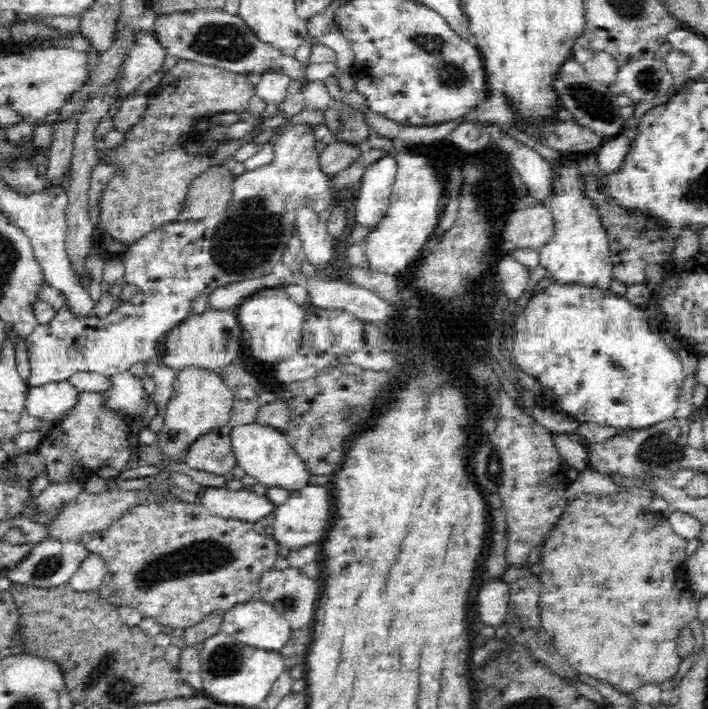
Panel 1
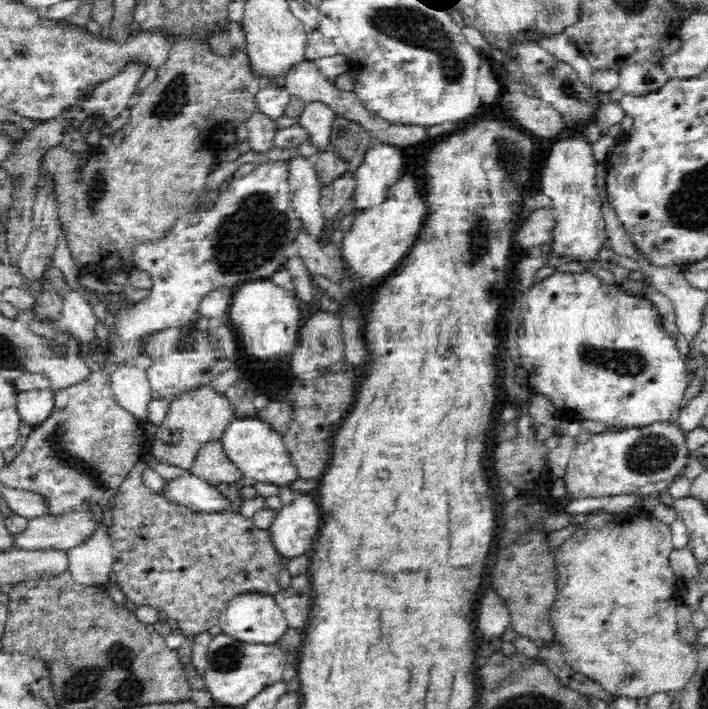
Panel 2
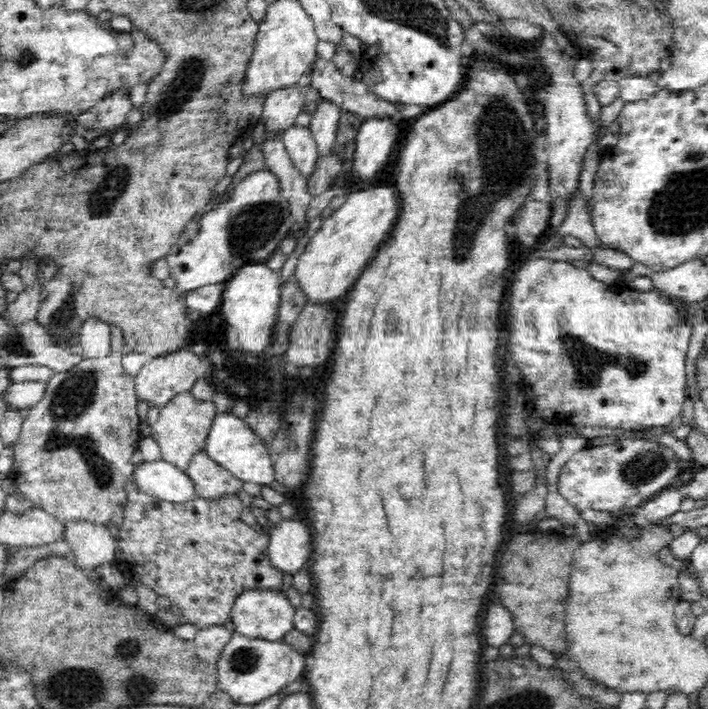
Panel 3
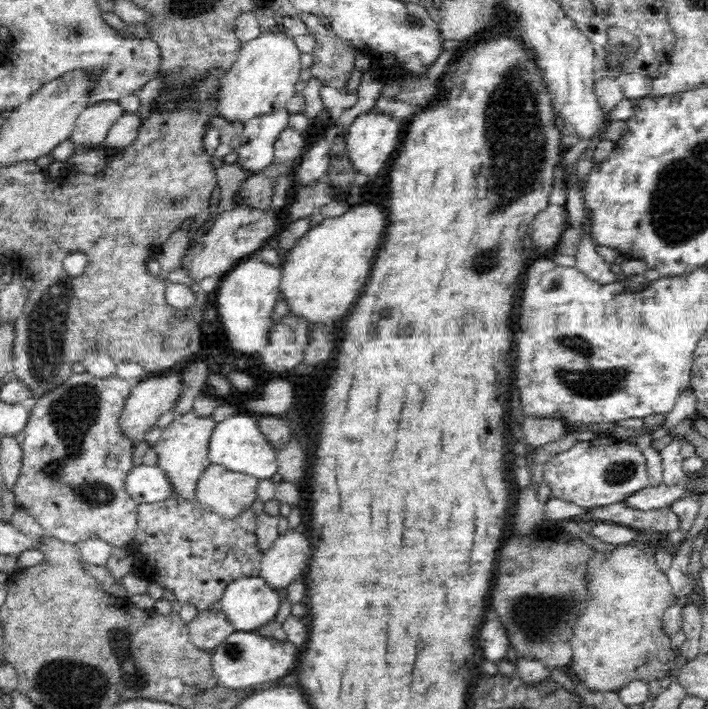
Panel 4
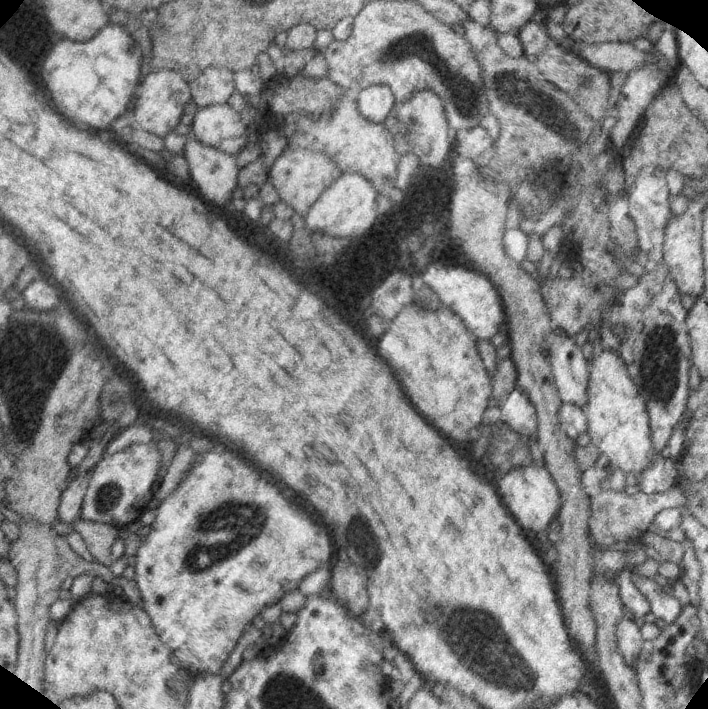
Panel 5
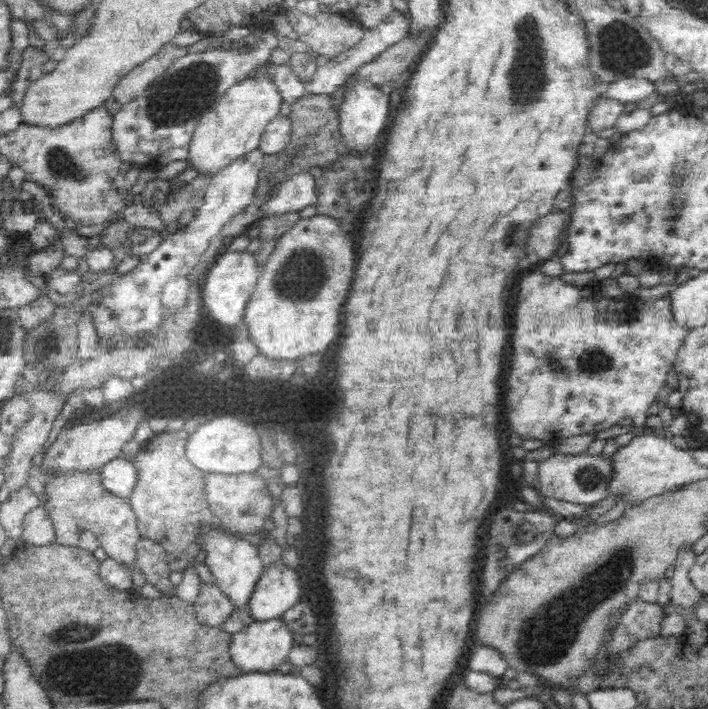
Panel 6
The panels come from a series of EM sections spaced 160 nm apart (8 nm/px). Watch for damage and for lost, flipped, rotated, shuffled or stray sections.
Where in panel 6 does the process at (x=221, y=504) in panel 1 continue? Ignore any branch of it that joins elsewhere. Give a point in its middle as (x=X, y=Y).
(x=119, y=477)

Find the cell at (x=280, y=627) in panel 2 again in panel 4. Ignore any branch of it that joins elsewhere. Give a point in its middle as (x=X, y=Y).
(x=250, y=604)

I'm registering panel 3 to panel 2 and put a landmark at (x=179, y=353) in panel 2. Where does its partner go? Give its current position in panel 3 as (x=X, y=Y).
(x=178, y=347)

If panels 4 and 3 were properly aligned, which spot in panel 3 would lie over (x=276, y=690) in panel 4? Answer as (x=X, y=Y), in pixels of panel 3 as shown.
(x=290, y=692)

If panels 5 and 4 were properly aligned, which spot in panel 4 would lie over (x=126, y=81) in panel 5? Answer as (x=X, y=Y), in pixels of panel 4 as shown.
(x=254, y=693)

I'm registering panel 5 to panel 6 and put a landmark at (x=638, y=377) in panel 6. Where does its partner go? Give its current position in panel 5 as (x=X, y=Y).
(x=173, y=576)

